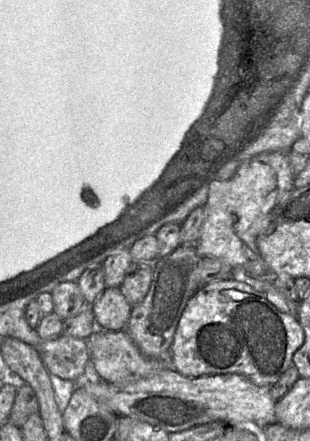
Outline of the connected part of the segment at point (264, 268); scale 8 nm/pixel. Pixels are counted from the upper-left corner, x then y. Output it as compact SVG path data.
M271 151L243 161L231 179L211 181L208 201L204 205L205 220L196 242L200 257L221 259L233 270L242 270L243 273L256 279L272 278L270 269L258 249L258 239L269 226L270 215L274 207L294 189L294 178L290 167L289 153Z

